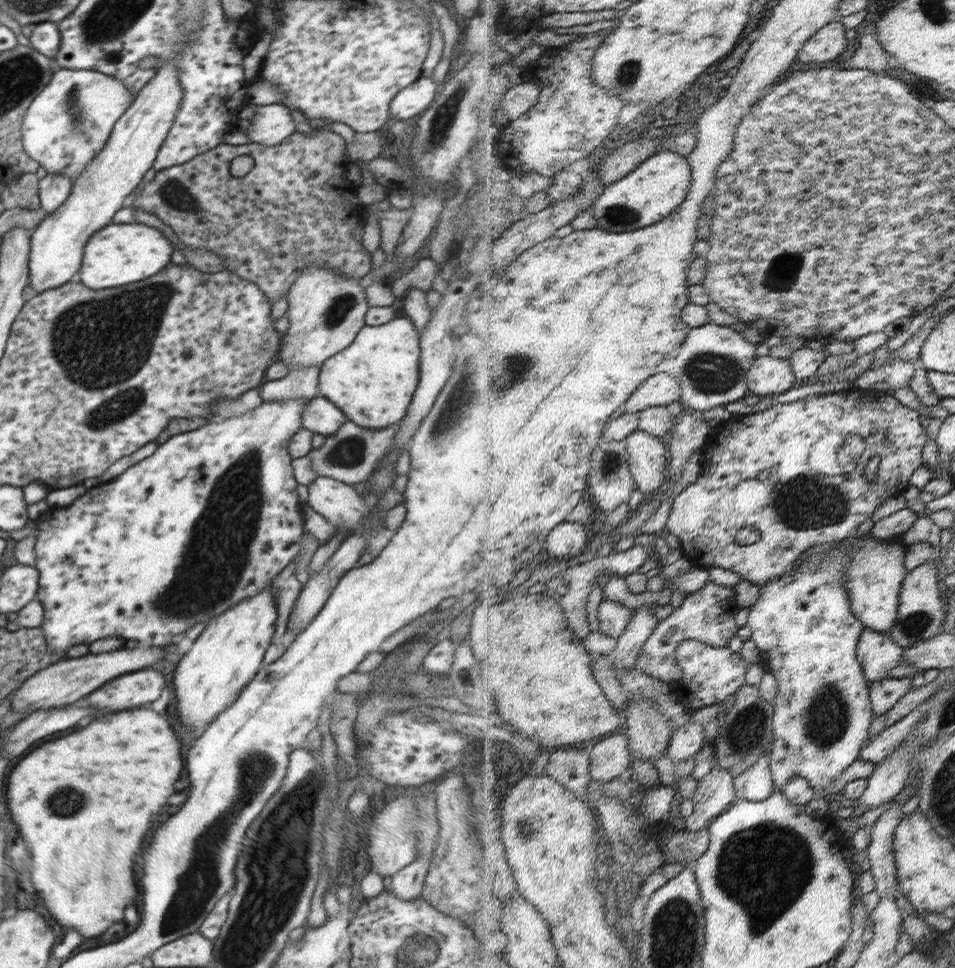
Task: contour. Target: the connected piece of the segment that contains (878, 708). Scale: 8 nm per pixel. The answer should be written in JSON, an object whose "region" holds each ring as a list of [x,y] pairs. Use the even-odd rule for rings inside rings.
{"region":[[[886,678],[872,685],[872,702],[876,716],[886,716],[904,696],[914,689],[914,678]]]}

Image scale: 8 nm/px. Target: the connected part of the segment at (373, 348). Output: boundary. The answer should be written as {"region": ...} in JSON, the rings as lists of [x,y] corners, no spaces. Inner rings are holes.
{"region":[[[396,317],[381,325],[364,325],[348,348],[336,353],[321,365],[317,382],[320,396],[332,402],[346,414],[348,421],[358,426],[378,430],[400,423],[408,412],[410,400],[418,386],[418,368],[421,363],[419,338],[419,332],[408,317]]]}

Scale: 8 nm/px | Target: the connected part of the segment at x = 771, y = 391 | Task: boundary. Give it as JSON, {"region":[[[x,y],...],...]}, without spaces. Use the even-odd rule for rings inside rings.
{"region":[[[771,354],[762,356],[749,374],[749,395],[767,397],[781,395],[796,386],[797,370],[793,360],[775,358]]]}

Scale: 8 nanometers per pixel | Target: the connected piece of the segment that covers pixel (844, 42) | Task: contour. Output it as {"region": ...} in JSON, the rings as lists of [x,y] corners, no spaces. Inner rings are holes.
{"region":[[[842,18],[832,20],[808,40],[798,58],[804,64],[828,64],[832,60],[838,60],[848,50],[848,44],[852,44],[846,36],[848,29]]]}

